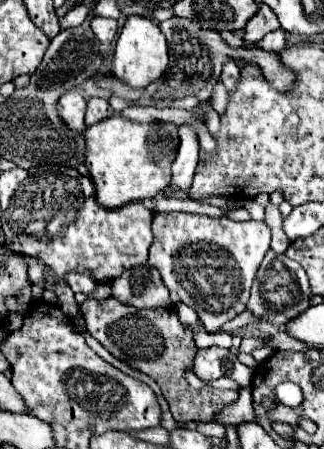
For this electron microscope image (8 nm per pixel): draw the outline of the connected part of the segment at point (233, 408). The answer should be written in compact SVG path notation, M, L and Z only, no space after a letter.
M240 389L240 397L228 405L224 411L214 417L216 423L228 427L228 425L240 425L244 421L254 421L254 411L252 411L252 395L250 389Z

